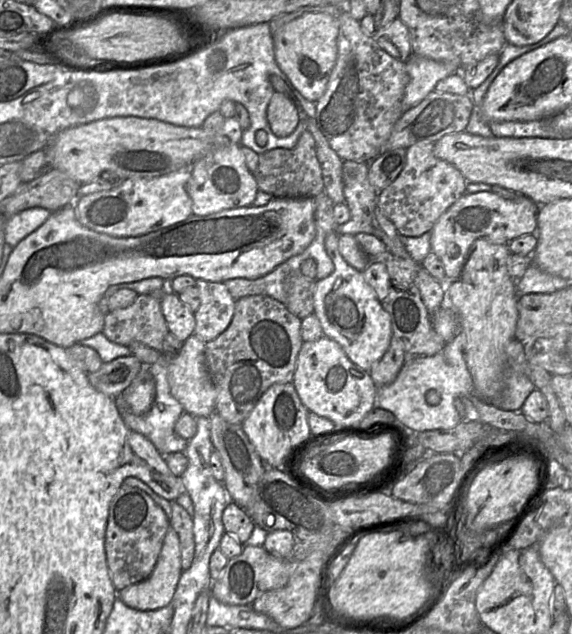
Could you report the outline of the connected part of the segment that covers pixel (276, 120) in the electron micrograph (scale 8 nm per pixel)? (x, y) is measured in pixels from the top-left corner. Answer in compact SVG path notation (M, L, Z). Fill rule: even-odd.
M277 91L270 99L266 117L271 131L277 137L290 135L299 122L299 114L292 99Z

